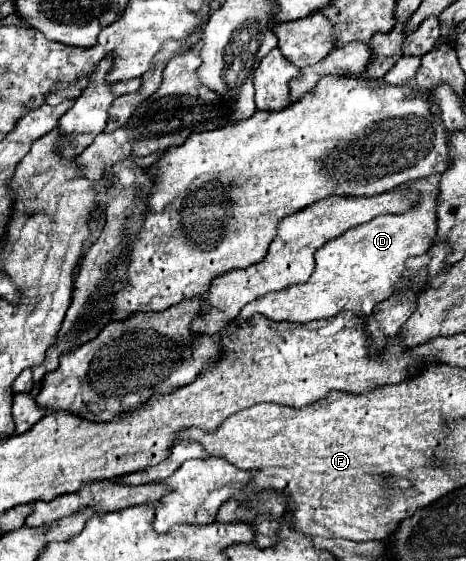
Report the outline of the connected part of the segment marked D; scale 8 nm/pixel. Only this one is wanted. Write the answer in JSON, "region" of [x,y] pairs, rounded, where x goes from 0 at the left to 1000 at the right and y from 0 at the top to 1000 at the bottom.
{"region":[[[914,317],[876,324],[871,335],[901,342],[888,371],[880,371],[871,381],[811,385],[798,396],[734,417],[730,424],[700,431],[678,449],[678,481],[657,506],[622,510],[601,520],[575,520],[549,531],[519,549],[511,574],[536,570],[549,556],[592,574],[665,574],[712,567],[738,553],[751,553],[764,563],[773,560],[773,567],[794,563],[803,545],[828,528],[841,528],[841,520],[863,506],[867,467],[880,456],[914,453],[936,424],[936,353],[944,342],[936,321]]]}

